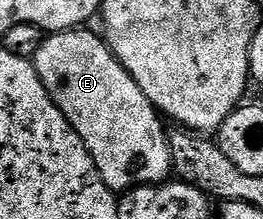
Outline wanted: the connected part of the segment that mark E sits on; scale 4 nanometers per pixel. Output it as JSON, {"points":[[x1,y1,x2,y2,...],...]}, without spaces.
{"points":[[71,30,68,32,56,32,47,35,42,41,40,50,32,57,34,61,34,69,42,76,42,80,46,83,46,89,50,92,50,96,56,102,56,106,70,120,70,125,76,130,76,134,80,134,80,138,84,142,86,149,92,154,92,162,96,162,96,170,100,174,100,178,115,194,125,194,131,188,143,188,146,184,164,184,171,179,172,169,170,166,170,137,168,128,165,128,163,117,160,115,153,102,144,94,144,90,140,90,140,86,132,78,132,74,128,74,128,70,116,58,116,54,110,49,109,44,101,35,98,36,94,32,86,32,90,30]]}

